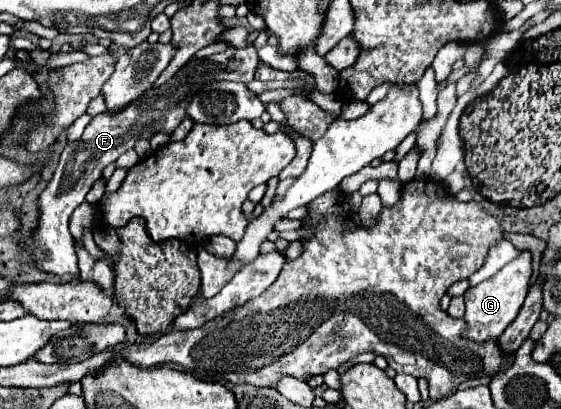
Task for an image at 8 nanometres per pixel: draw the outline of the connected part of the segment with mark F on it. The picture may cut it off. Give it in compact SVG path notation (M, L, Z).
M254 46L228 48L226 52L212 54L204 60L190 60L172 76L172 80L168 80L160 88L152 88L150 92L146 92L146 96L142 96L142 100L134 100L130 108L122 108L118 116L110 116L110 112L102 112L94 116L92 122L86 126L82 138L66 144L66 148L60 154L60 162L54 172L54 178L48 182L46 190L40 194L40 200L38 200L38 206L42 212L40 226L34 232L34 236L28 238L28 248L36 256L38 268L62 278L76 276L78 256L72 242L74 238L68 232L68 218L74 212L74 208L84 202L92 184L98 178L102 178L102 170L108 164L116 162L126 150L134 148L138 140L150 140L156 132L172 134L174 128L186 118L186 108L192 96L204 86L204 82L218 78L218 80L234 80L234 82L248 84L254 80L254 70L258 62L260 60Z

